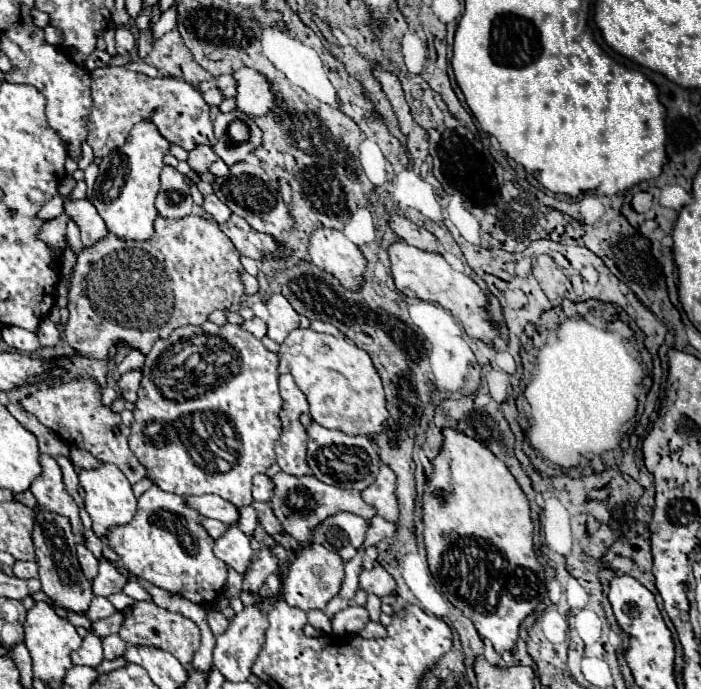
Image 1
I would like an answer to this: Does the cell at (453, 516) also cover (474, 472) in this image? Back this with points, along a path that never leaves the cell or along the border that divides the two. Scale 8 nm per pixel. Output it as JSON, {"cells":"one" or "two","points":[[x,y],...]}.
{"cells":"one","points":[[464,494]]}

